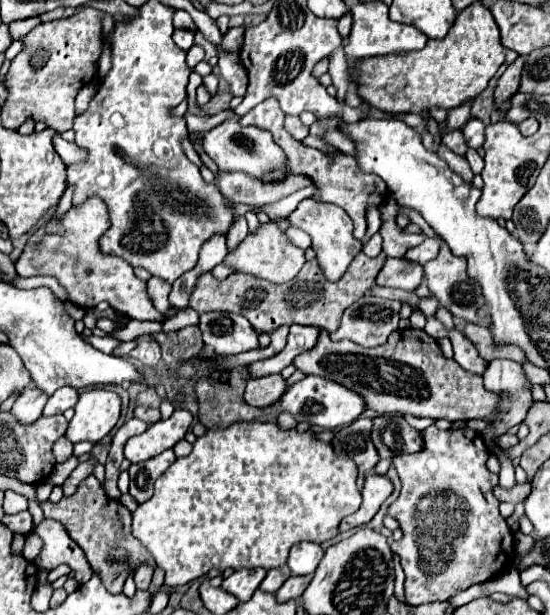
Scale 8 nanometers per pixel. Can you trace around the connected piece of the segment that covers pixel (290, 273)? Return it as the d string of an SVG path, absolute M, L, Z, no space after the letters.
M259 223L257 231L249 233L239 243L239 271L241 273L249 273L273 283L285 283L293 279L303 265L305 265L303 249L291 245L289 239L285 237L285 231L281 231L275 223Z

